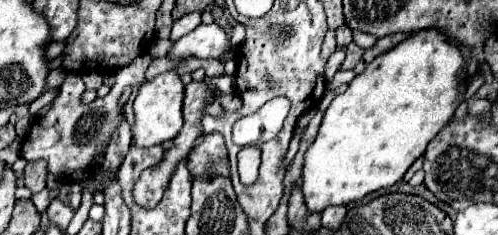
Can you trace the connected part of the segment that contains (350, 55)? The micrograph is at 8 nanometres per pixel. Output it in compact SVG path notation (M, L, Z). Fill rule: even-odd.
M354 42L348 44L348 46L346 46L346 58L344 58L344 62L342 62L342 70L352 70L352 68L358 64L362 52L364 52L364 50L358 48Z

